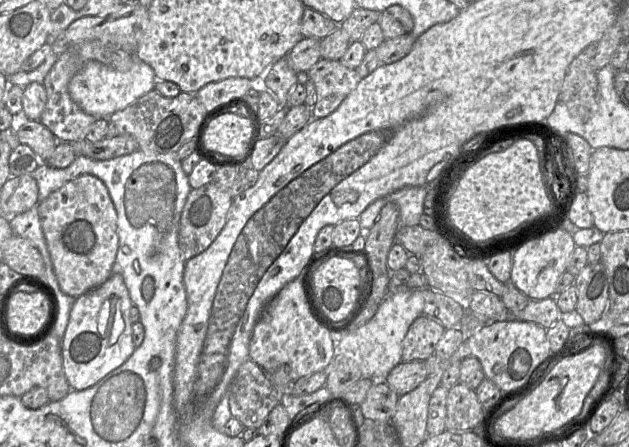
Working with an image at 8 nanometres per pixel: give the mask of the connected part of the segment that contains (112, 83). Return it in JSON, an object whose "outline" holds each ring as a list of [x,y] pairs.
{"outline":[[[136,56],[128,71],[118,71],[98,61],[88,62],[76,73],[68,85],[69,94],[74,103],[85,113],[98,119],[109,118],[136,102],[140,97],[155,89],[156,76],[154,70]]]}

